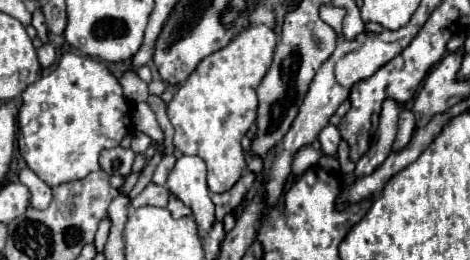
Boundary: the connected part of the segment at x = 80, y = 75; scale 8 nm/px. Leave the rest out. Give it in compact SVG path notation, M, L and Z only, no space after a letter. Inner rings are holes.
M71 51L63 53L59 65L51 73L29 85L21 99L23 105L17 115L19 151L27 167L49 187L77 181L101 169L101 151L117 147L133 127L133 107L107 63Z

